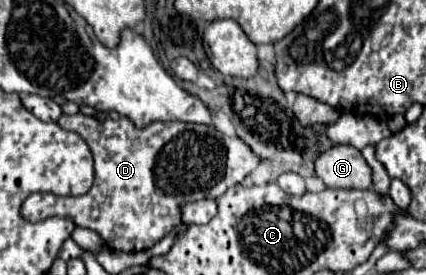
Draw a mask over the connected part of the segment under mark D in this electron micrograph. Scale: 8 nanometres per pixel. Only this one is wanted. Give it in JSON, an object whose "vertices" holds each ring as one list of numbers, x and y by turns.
{"vertices":[[81,113,61,115,57,123,87,141,95,159,93,187,81,197,55,197,55,203,51,193,33,193,23,201,21,215,31,223,47,217,69,217,79,227,97,231,113,251,151,249,181,223,183,203,217,199,263,163,243,139,225,137,211,125,153,121,139,129,129,117,99,121]]}

